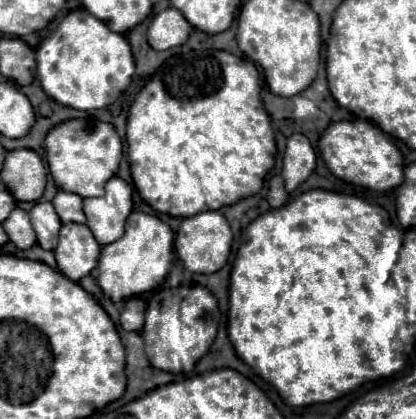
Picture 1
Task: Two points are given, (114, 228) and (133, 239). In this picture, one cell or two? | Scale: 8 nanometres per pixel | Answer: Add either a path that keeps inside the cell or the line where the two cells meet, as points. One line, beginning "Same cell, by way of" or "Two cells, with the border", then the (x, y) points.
Two cells, with the border (101, 247), (107, 246), (112, 242), (116, 242), (116, 240), (119, 240), (125, 234), (125, 223), (127, 222), (128, 216), (133, 211)

